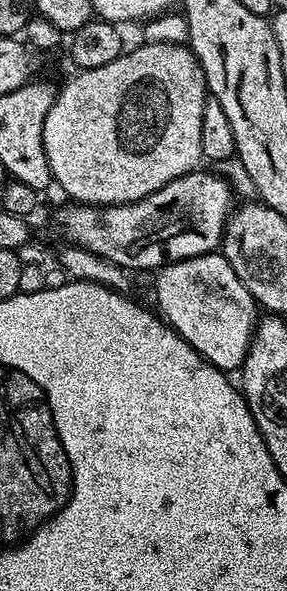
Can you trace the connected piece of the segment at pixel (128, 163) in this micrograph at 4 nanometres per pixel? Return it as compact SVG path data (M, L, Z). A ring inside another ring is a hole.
M149 42L146 46L137 46L134 50L126 49L111 64L103 68L91 68L74 73L74 78L57 91L55 104L51 104L51 112L47 112L47 120L43 120L43 148L47 152L47 164L51 164L53 181L66 194L66 199L77 204L87 206L122 206L128 202L138 202L151 192L171 184L184 174L191 174L198 169L202 161L200 132L203 125L203 114L207 87L205 85L205 73L199 64L199 60L193 55L188 45L177 42Z

